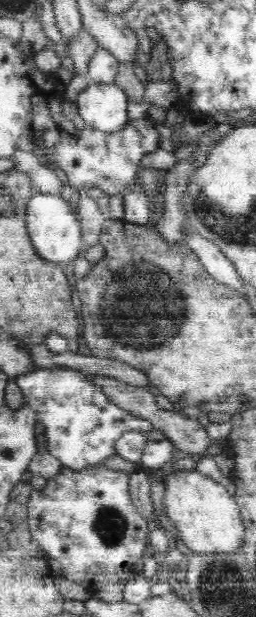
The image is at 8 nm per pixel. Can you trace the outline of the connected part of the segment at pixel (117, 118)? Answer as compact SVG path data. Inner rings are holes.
M90 82L75 106L85 123L106 133L123 130L129 122L129 99L116 83Z

